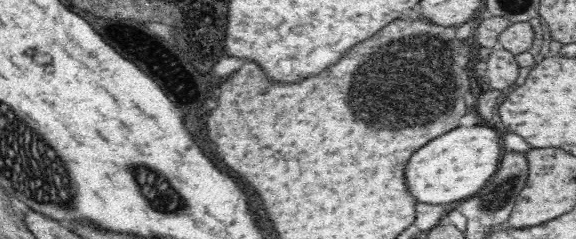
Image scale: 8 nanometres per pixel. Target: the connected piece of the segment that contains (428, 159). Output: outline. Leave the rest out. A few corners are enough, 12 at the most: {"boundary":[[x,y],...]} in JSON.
{"boundary":[[457,127],[405,166],[417,202],[456,205],[497,172],[502,138]]}

